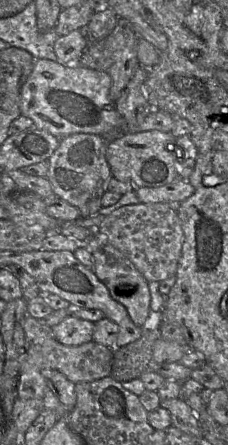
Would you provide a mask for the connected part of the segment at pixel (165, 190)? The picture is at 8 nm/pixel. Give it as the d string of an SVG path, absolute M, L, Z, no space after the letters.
M178 178L159 187L137 187L134 192L143 203L179 204L193 194L194 187L187 180Z

